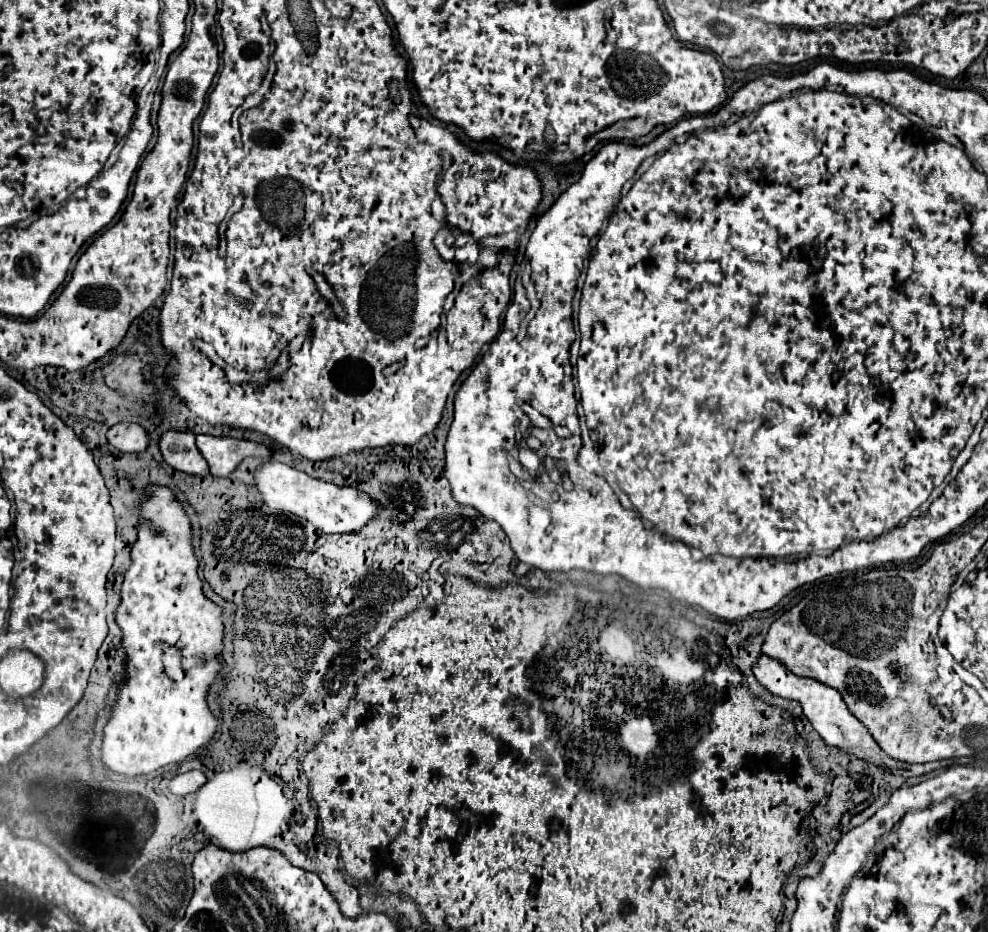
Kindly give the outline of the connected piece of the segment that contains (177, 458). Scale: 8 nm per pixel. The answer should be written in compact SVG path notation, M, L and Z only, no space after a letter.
M166 431L160 435L158 441L160 453L164 461L186 475L198 475L204 477L208 475L208 467L204 457L198 453L196 443L194 443L194 433L178 433L178 431Z

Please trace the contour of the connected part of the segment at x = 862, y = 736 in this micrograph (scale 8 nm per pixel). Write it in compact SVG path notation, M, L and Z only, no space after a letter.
M762 655L758 659L758 663L754 665L754 675L756 679L768 689L772 691L774 695L778 697L784 697L784 699L794 699L794 701L800 701L802 709L804 709L804 715L808 717L808 721L814 725L814 729L820 733L820 737L828 743L828 745L834 745L850 755L856 755L858 759L864 759L868 763L874 763L894 775L902 775L902 777L918 777L922 773L930 773L930 771L936 771L936 769L942 769L942 767L950 767L950 765L968 765L972 763L968 757L964 759L946 759L946 761L932 761L932 763L922 763L922 765L910 765L910 763L902 763L902 761L896 761L892 757L888 757L880 747L878 743L872 739L872 735L868 733L868 729L848 711L848 707L844 705L844 699L838 691L834 691L832 687L826 687L814 679L804 679L804 677L796 677L794 673L790 673L786 667L778 665L778 661Z

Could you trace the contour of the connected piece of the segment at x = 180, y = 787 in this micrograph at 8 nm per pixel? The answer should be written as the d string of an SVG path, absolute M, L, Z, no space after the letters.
M186 771L186 773L176 775L176 777L168 783L168 789L170 789L174 795L188 795L188 793L198 791L204 783L206 783L206 777L204 777L202 771Z

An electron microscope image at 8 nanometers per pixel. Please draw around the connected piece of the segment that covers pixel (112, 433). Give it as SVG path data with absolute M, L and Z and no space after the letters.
M116 423L106 431L106 437L122 453L142 453L148 447L148 433L138 423Z

